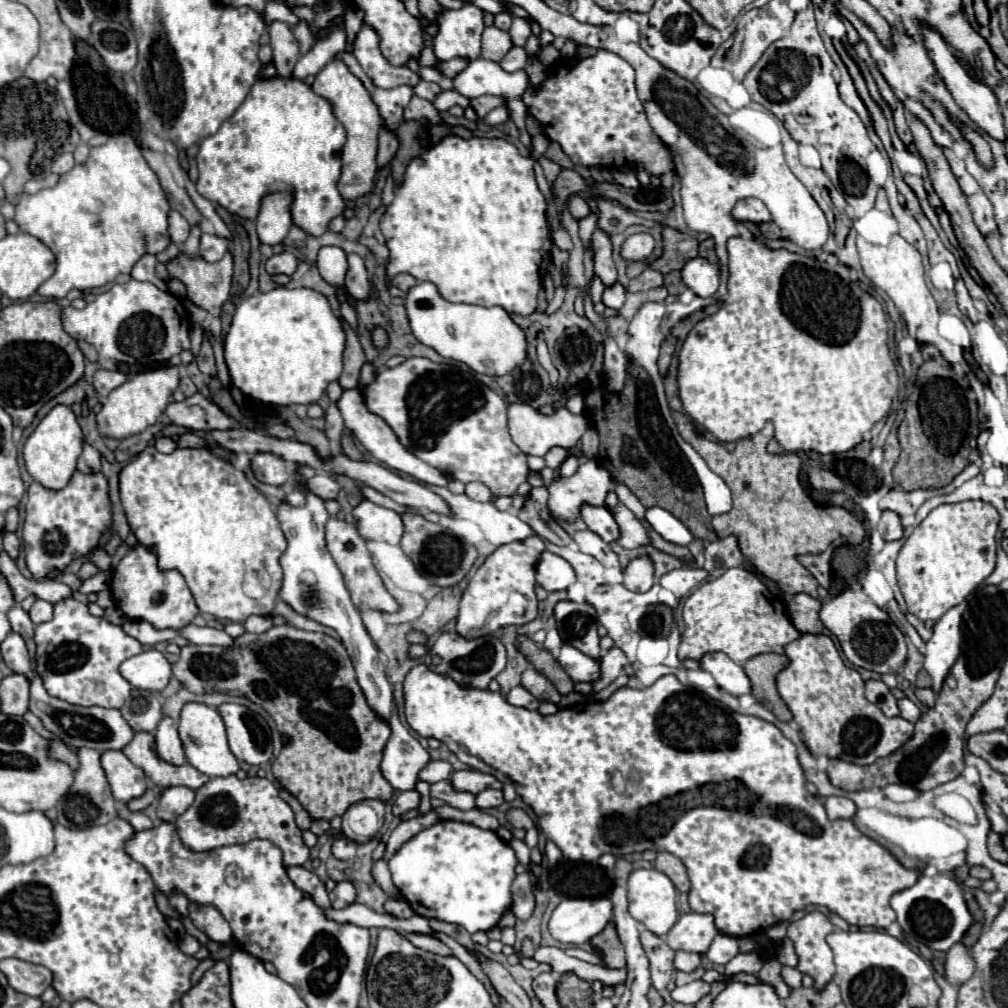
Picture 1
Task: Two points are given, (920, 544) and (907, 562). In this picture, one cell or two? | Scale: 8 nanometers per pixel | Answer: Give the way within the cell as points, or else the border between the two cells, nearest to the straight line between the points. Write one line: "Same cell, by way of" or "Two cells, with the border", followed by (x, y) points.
Same cell, by way of (913, 549)

